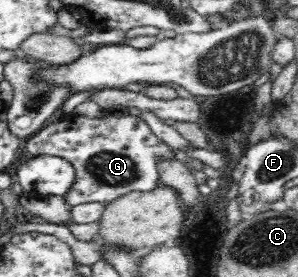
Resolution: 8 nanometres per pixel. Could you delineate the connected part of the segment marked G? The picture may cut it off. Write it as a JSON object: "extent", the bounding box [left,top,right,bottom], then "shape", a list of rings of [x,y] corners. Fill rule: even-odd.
{"extent":[24,113,173,207],"shape":[[[107,113],[107,116],[99,118],[89,118],[73,114],[71,116],[56,116],[47,126],[39,130],[35,135],[28,137],[25,142],[24,151],[33,156],[49,155],[57,156],[68,160],[75,169],[75,180],[69,191],[64,195],[65,203],[69,207],[75,207],[83,203],[101,202],[109,203],[120,198],[124,194],[138,191],[147,192],[159,185],[158,178],[158,158],[173,157],[167,144],[157,138],[147,126],[132,116],[118,116]]]}

